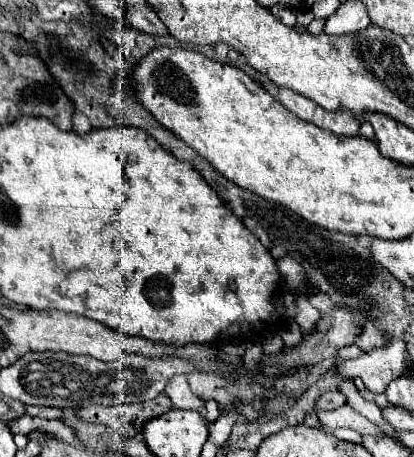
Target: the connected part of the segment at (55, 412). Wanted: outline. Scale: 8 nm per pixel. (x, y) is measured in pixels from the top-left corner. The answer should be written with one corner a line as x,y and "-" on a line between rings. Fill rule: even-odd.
25,407
25,415
31,417
45,417
45,419
59,419
61,411
53,407

